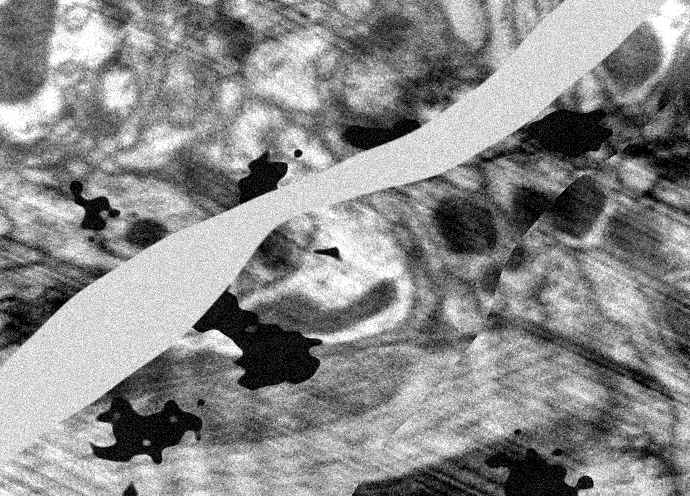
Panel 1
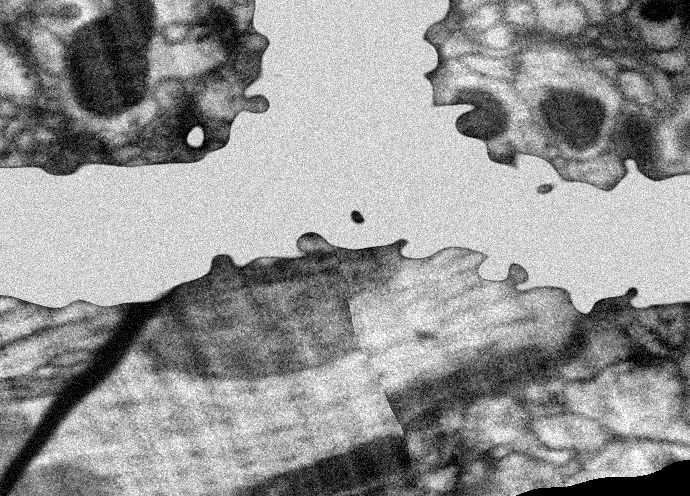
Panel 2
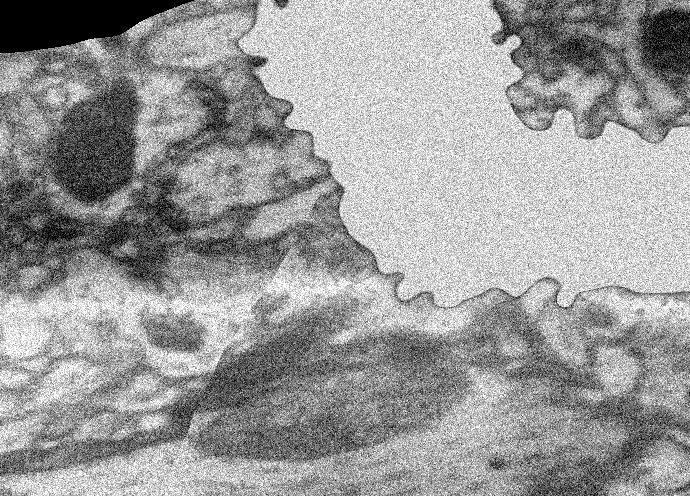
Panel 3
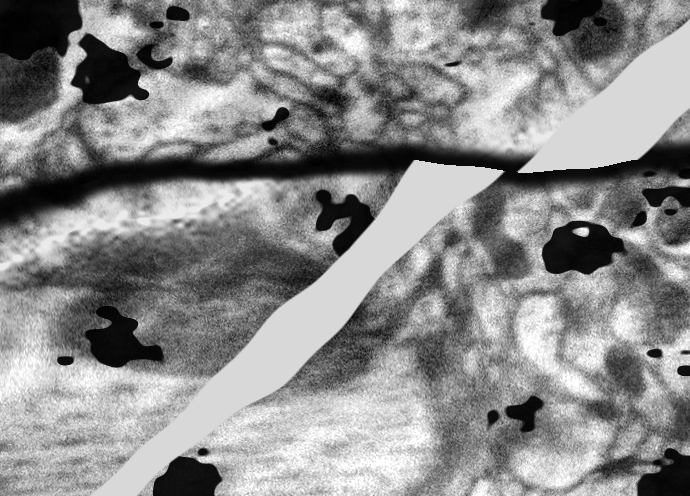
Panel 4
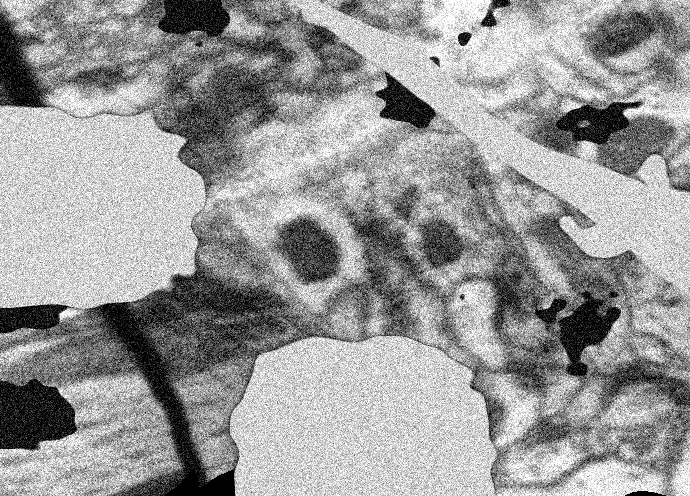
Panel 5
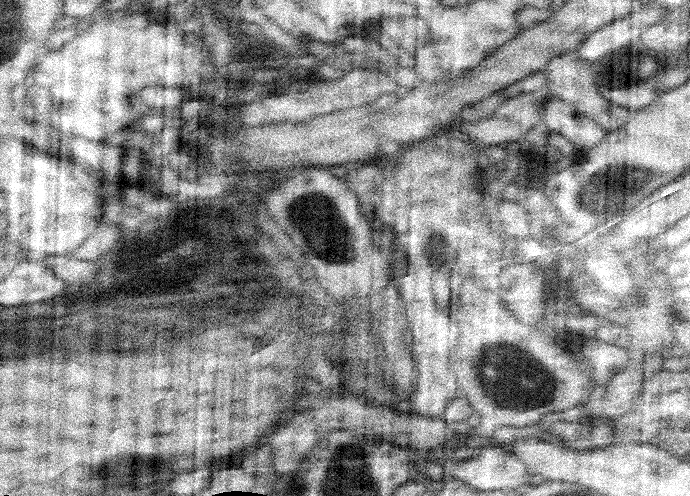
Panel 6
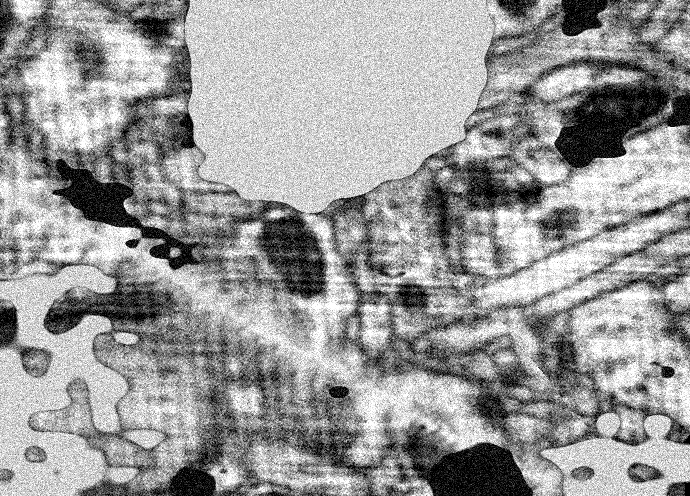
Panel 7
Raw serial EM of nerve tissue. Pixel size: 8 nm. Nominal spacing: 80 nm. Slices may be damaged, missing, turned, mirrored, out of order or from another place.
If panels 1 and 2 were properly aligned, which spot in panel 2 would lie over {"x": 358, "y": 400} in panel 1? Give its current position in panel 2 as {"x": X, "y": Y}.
{"x": 369, "y": 279}

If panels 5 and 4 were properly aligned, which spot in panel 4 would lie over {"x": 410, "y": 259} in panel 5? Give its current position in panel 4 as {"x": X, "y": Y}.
{"x": 481, "y": 275}

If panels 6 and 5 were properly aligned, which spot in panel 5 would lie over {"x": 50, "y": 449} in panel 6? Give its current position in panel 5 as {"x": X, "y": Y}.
{"x": 87, "y": 476}

